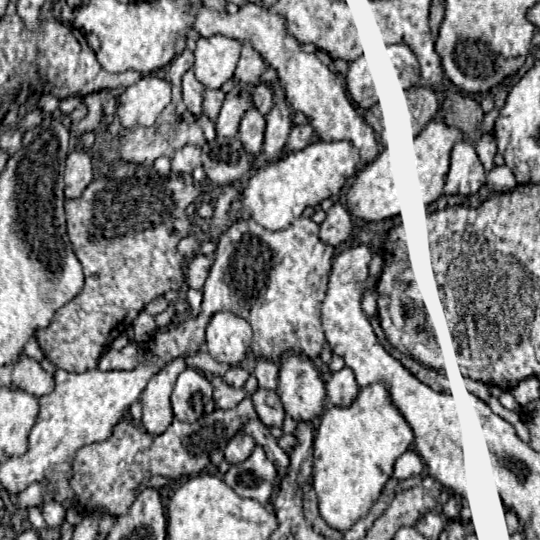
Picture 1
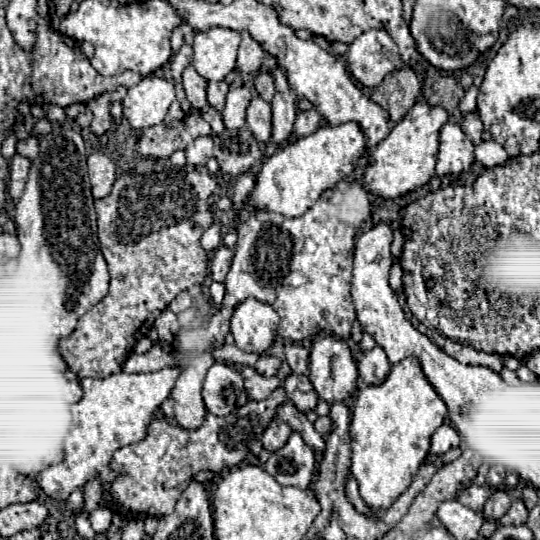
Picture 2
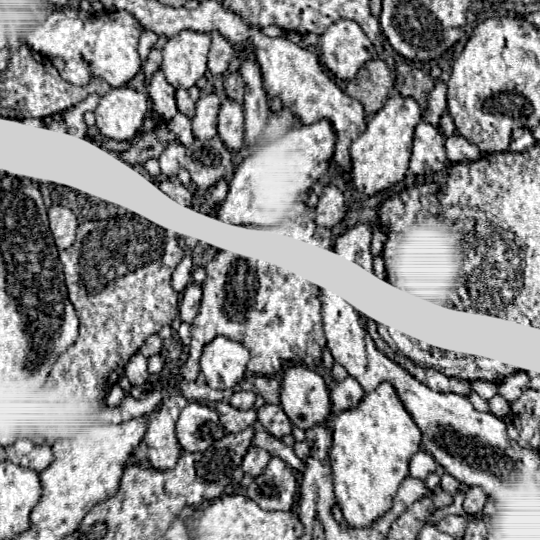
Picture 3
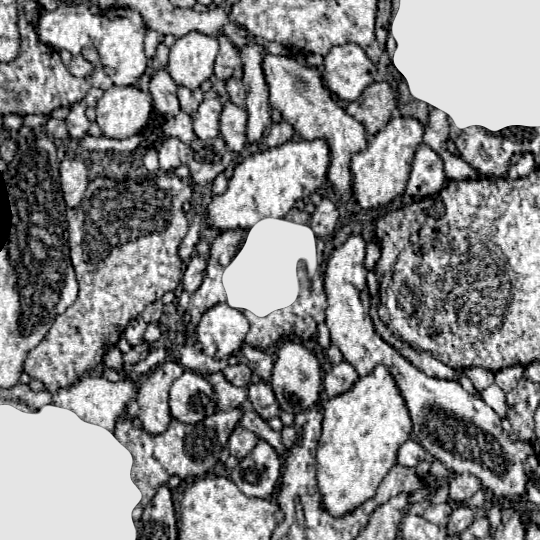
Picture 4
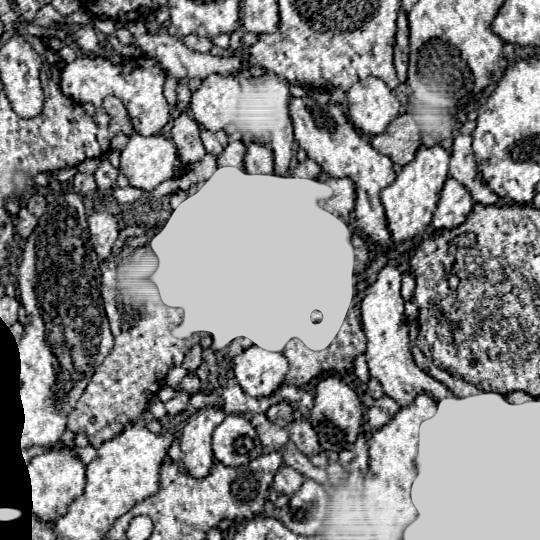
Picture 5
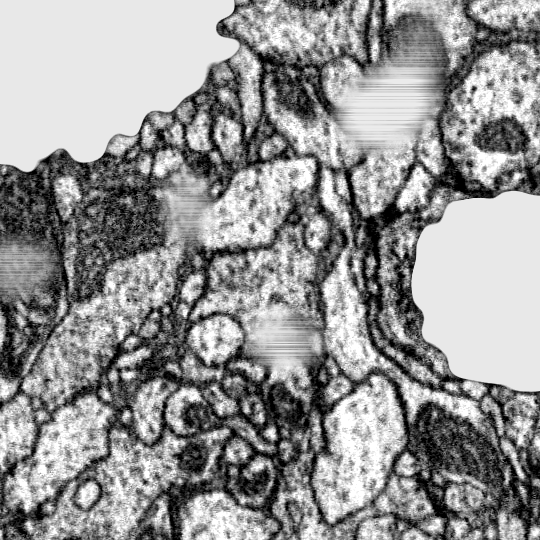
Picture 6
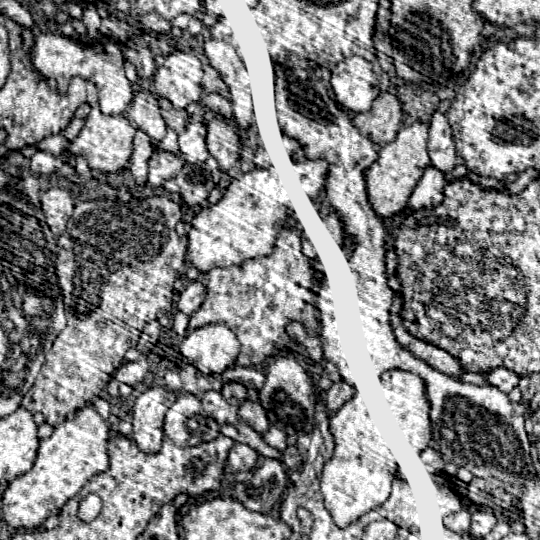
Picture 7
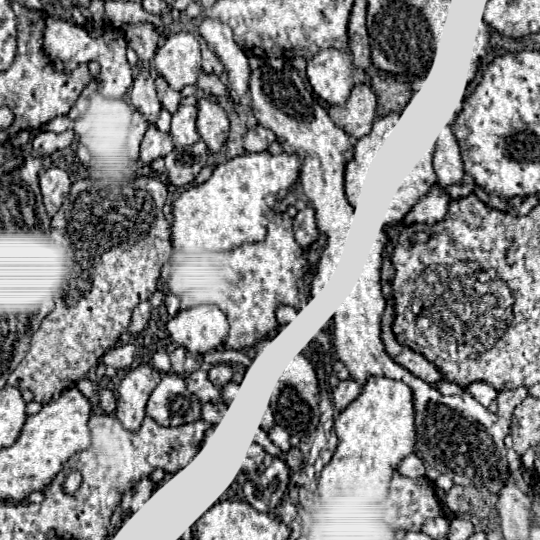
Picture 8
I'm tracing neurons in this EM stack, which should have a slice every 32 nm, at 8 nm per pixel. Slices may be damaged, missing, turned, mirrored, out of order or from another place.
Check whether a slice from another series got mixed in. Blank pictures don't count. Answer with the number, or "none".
none

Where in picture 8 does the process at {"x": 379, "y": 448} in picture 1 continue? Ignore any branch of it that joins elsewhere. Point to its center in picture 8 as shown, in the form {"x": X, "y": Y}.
{"x": 374, "y": 433}

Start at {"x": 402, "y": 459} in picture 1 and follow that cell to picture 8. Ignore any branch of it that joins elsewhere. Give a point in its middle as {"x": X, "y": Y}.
{"x": 412, "y": 467}

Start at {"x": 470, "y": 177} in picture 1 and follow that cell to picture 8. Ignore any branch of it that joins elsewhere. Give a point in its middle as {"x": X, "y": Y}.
{"x": 432, "y": 210}

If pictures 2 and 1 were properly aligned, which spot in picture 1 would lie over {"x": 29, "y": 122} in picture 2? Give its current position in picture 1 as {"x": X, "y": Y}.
{"x": 22, "y": 113}

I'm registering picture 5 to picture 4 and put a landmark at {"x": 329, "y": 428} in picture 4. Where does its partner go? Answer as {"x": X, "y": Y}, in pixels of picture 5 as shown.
{"x": 375, "y": 462}

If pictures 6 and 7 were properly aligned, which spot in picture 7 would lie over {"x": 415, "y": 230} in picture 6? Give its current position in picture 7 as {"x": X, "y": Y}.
{"x": 433, "y": 227}

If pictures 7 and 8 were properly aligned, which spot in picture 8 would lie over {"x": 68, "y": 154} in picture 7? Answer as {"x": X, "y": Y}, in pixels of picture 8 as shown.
{"x": 70, "y": 135}

